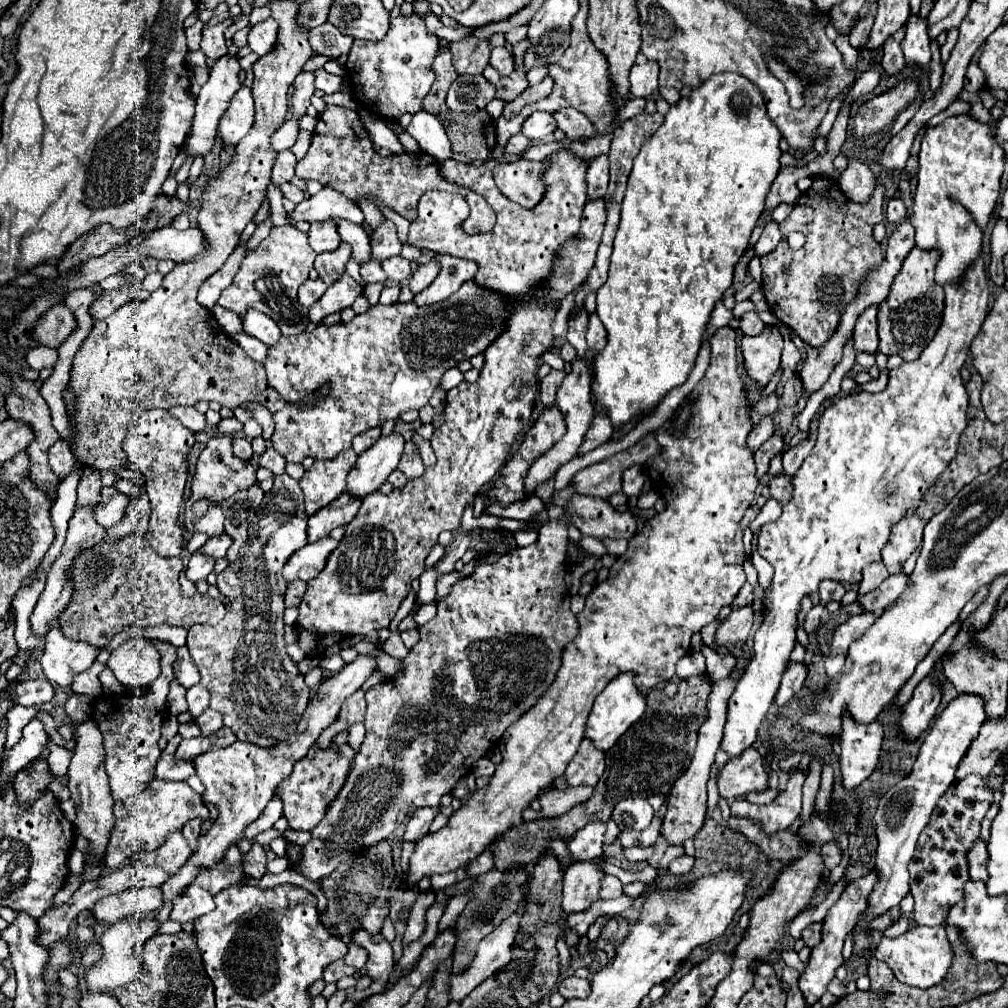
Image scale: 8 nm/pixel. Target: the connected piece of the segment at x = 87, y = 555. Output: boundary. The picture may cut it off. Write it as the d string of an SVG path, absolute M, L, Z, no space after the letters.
M132 533L118 541L100 541L90 549L82 549L74 561L72 569L68 571L68 579L72 581L72 599L66 609L52 621L52 627L60 627L64 637L74 641L86 641L98 649L108 645L108 641L120 633L124 627L152 627L152 625L178 625L190 629L196 623L216 625L224 615L226 609L218 599L206 595L184 595L178 583L178 575L184 569L180 557L160 557L144 537Z

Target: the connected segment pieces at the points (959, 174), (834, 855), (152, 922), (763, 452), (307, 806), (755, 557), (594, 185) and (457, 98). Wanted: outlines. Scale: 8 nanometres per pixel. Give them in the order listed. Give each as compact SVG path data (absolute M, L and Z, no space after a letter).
M956 115L942 125L926 129L910 223L916 229L916 245L920 249L942 251L936 265L936 281L940 285L960 281L964 269L980 255L983 227L996 207L1002 171L1004 149L994 141L992 129L976 121L972 115Z
M824 843L822 845L822 849L820 849L820 853L822 853L822 857L824 857L824 865L828 867L828 869L834 869L840 861L842 861L842 851L840 851L840 847L836 847L836 843Z
M126 917L118 921L116 925L106 927L106 931L100 937L100 945L104 947L104 957L94 969L86 969L86 981L88 981L88 991L90 993L102 993L104 989L116 989L128 985L134 977L140 975L142 965L140 965L140 955L138 949L144 941L148 941L152 935L156 935L160 929L158 917Z
M772 435L758 451L756 451L756 469L758 469L758 479L762 479L766 473L768 473L768 463L770 459L782 449L784 441L780 435Z
M330 745L326 751L312 747L308 757L300 759L294 765L294 771L278 785L288 825L298 831L312 831L326 815L326 807L334 801L334 797L342 789L346 775L348 775L348 759L338 757L336 745Z
M754 549L754 553L752 553L752 565L754 565L756 571L758 571L758 583L760 583L762 591L764 591L764 595L766 595L766 591L770 589L770 583L772 583L774 569L772 569L772 565L758 553L758 549Z
M600 155L596 159L590 161L588 165L588 173L586 173L586 193L588 193L588 201L600 199L606 193L608 187L608 157Z
M484 75L476 77L458 77L450 89L448 89L448 99L446 105L452 111L482 111L492 99L494 99L494 85L484 79Z

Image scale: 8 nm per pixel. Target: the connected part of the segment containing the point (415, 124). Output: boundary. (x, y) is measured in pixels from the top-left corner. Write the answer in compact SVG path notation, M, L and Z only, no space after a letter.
M426 111L416 113L410 121L410 125L406 127L406 131L418 141L418 145L424 153L436 157L438 161L452 159L450 141L448 141L444 127L440 125L440 119L436 115L426 113Z

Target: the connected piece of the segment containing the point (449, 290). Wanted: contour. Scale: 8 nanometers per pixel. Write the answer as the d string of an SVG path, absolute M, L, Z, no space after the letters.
M442 255L438 259L440 259L442 269L440 269L436 281L432 281L432 285L428 285L428 289L420 291L414 297L416 305L432 305L432 303L444 301L446 297L456 293L462 283L466 283L468 279L474 279L474 275L478 271L478 265L474 261L458 259L452 255Z

